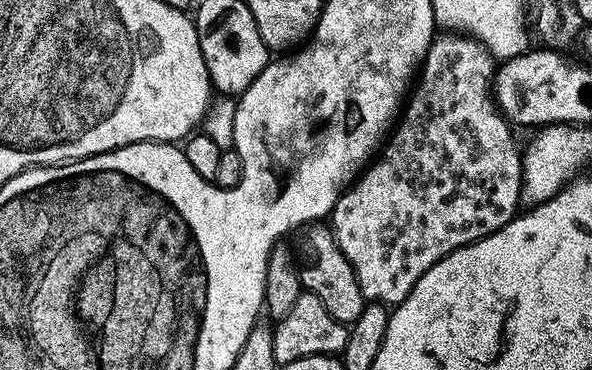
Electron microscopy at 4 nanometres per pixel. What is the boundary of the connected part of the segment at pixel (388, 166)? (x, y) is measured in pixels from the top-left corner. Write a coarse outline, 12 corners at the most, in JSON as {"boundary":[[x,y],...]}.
{"boundary":[[433,37],[330,229],[368,302],[521,209],[479,42]]}

